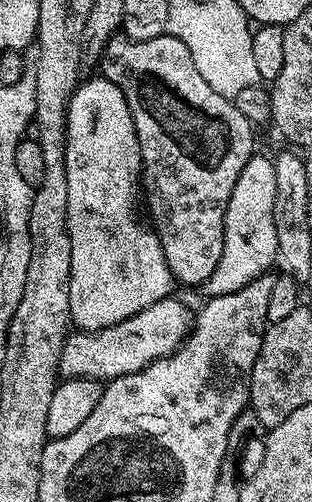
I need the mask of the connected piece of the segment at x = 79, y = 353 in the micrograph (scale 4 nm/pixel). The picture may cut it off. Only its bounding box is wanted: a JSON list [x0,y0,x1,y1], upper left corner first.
[59,299,194,382]

